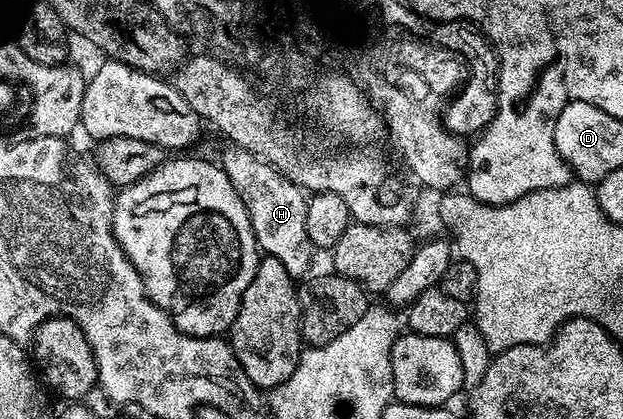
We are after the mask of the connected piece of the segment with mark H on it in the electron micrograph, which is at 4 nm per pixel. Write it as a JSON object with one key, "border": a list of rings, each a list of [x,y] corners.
{"border":[[[227,146],[220,158],[222,172],[232,181],[232,189],[250,214],[250,224],[263,256],[280,261],[291,277],[299,277],[310,267],[316,249],[310,244],[306,224],[307,192],[286,175],[280,174],[271,163],[243,147]]]}

